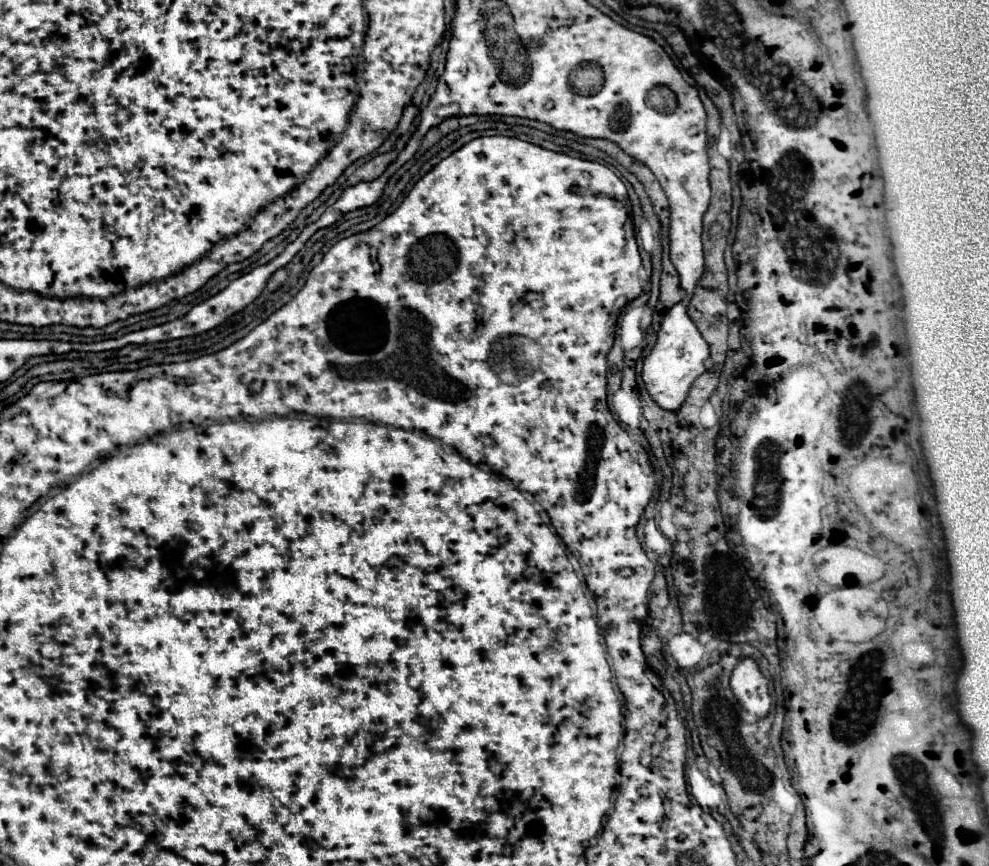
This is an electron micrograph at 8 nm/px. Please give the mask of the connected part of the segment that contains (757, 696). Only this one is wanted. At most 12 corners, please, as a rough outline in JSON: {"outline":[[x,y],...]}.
{"outline":[[739,660],[731,690],[757,718],[769,714],[767,678],[755,660]]}

